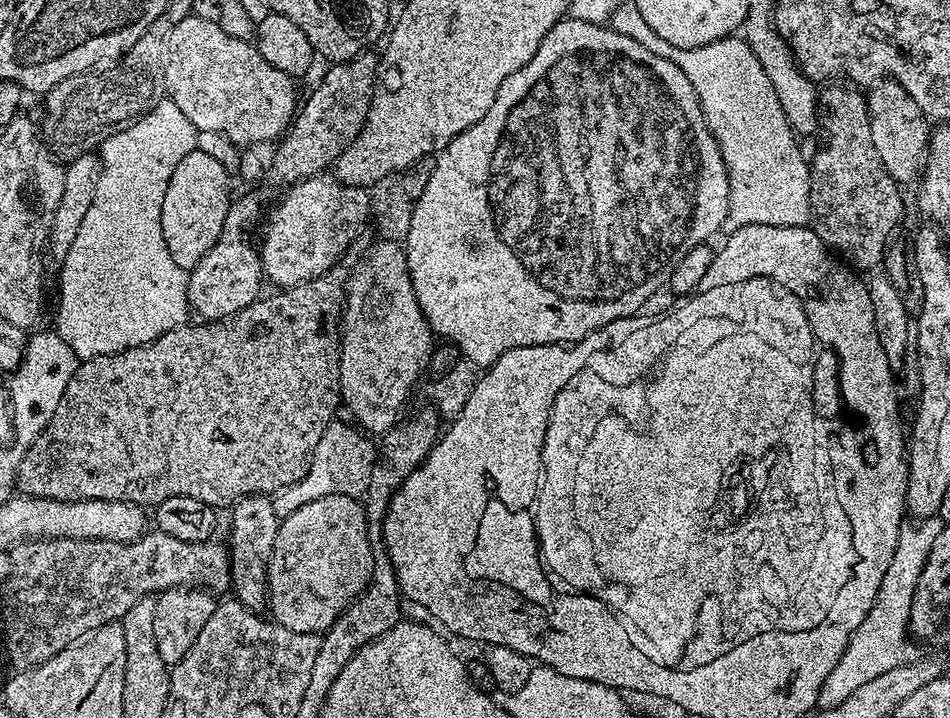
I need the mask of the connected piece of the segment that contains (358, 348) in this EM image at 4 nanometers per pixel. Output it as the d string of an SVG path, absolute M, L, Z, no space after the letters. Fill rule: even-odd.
M384 240L373 248L371 245L367 249L366 258L351 269L348 277L340 337L340 394L361 429L383 434L397 423L396 411L407 402L408 391L415 386L420 371L427 366L432 356L432 340L434 333L414 294L403 247L392 240Z

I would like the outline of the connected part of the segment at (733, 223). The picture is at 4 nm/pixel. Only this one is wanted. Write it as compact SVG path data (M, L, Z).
M624 2L612 16L610 24L618 34L626 34L634 38L634 42L642 42L642 46L658 54L658 58L674 62L674 66L678 66L678 70L690 78L690 86L694 86L696 97L700 99L704 116L708 120L708 129L716 135L724 165L728 167L728 217L724 220L723 231L731 234L742 230L742 226L805 227L813 219L812 170L809 161L804 161L801 141L788 121L782 102L778 100L778 90L774 88L774 82L770 82L766 70L762 70L762 62L758 62L747 40L733 34L724 40L697 48L670 46L666 38L654 34L654 29L647 24L646 18L642 18L632 2Z

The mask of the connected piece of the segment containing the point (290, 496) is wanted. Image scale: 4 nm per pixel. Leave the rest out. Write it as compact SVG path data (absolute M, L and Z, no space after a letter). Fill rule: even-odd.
M333 422L326 426L322 438L318 438L318 446L312 455L306 474L298 482L286 486L271 497L274 514L278 517L294 514L294 510L302 510L306 502L314 502L318 498L326 498L330 494L363 497L370 486L370 474L376 465L377 445L367 440L359 427L351 423Z

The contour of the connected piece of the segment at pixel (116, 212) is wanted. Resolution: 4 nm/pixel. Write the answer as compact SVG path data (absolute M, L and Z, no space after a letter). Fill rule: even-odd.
M165 98L138 122L100 145L101 170L96 193L70 250L62 257L60 301L56 304L54 325L56 335L62 337L81 361L149 344L154 338L187 323L190 314L188 276L170 258L170 250L166 250L166 238L162 234L162 198L170 182L171 168L194 151L196 139L198 133L190 118L186 118L172 100Z

